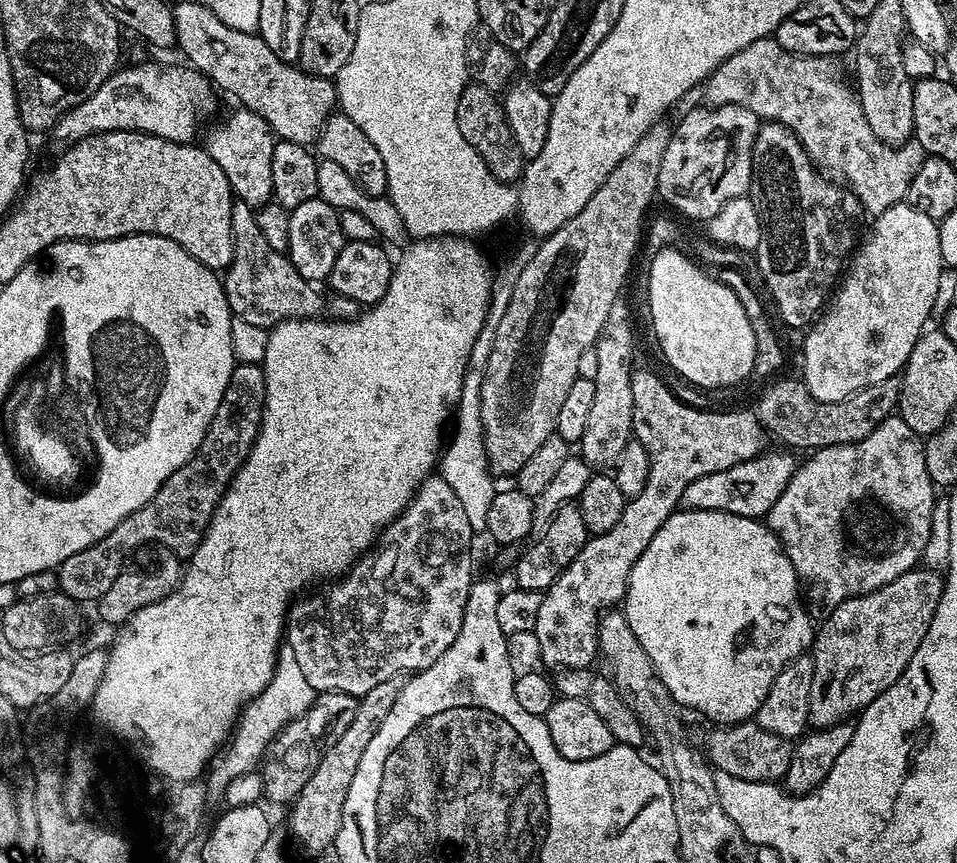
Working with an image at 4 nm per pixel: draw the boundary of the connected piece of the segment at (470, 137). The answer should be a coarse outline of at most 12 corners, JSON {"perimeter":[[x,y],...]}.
{"perimeter":[[479,82],[458,98],[458,130],[499,180],[526,161],[501,97]]}

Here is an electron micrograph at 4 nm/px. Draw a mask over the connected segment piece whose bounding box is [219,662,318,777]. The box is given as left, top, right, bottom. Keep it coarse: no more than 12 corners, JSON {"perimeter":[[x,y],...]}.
{"perimeter":[[277,663],[242,709],[220,765],[257,771],[273,738],[317,695],[302,666]]}

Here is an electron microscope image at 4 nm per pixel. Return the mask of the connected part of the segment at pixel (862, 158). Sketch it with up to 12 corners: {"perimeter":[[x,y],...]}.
{"perimeter":[[775,38],[702,91],[789,128],[821,173],[879,214],[926,153],[883,144],[831,56]]}

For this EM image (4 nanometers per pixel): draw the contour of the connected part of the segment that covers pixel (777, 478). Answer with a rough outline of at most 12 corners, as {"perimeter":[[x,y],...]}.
{"perimeter":[[768,450],[697,478],[680,508],[767,517],[798,467]]}

